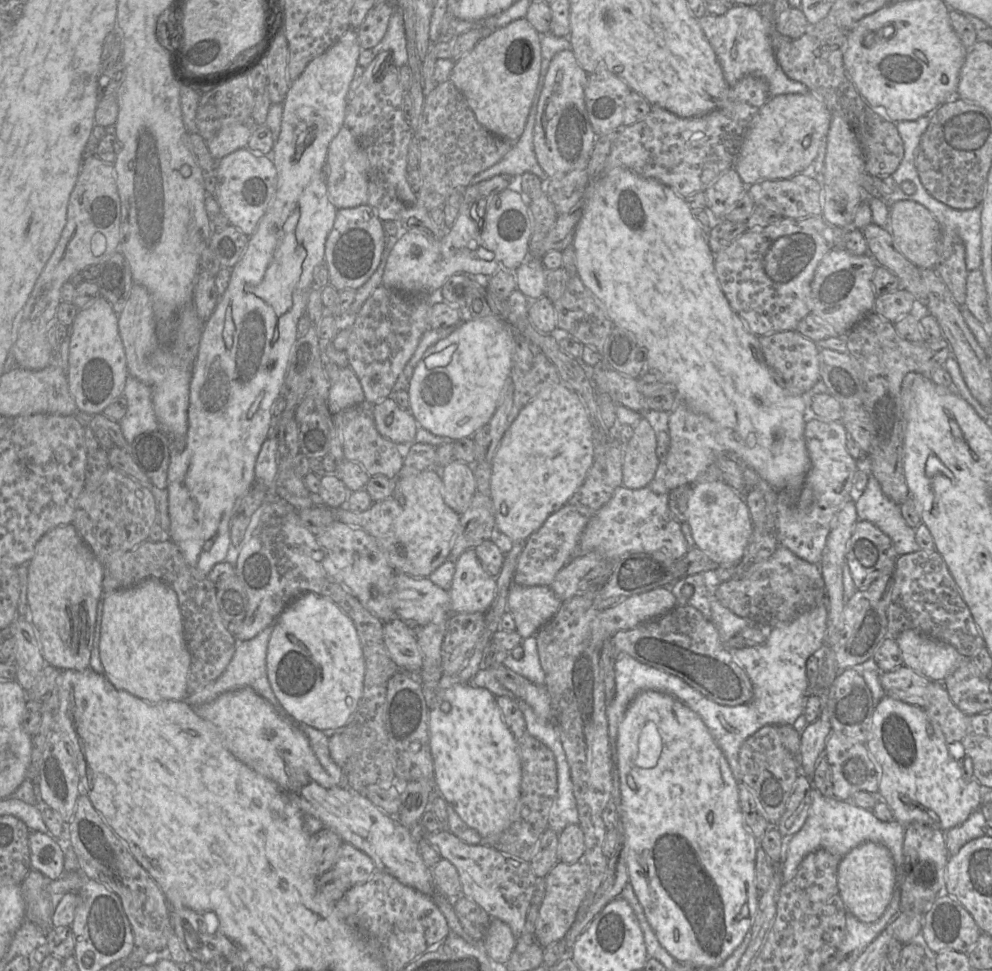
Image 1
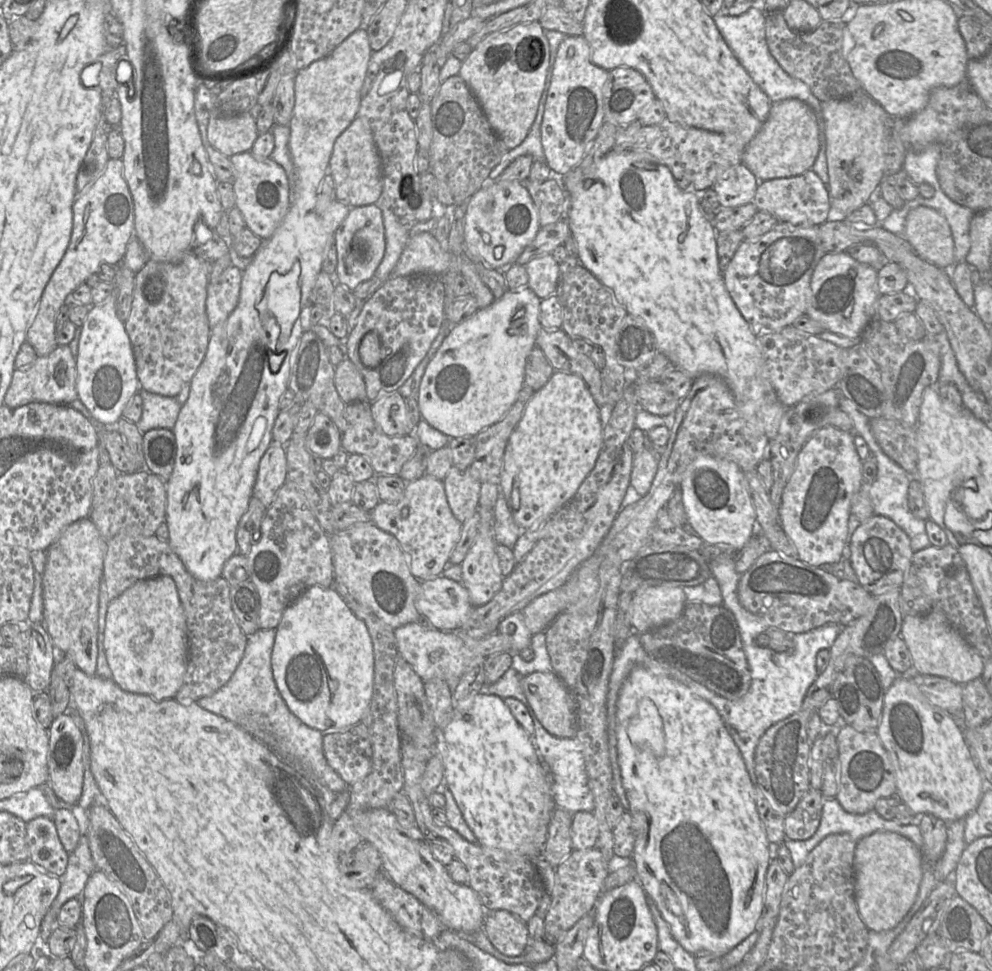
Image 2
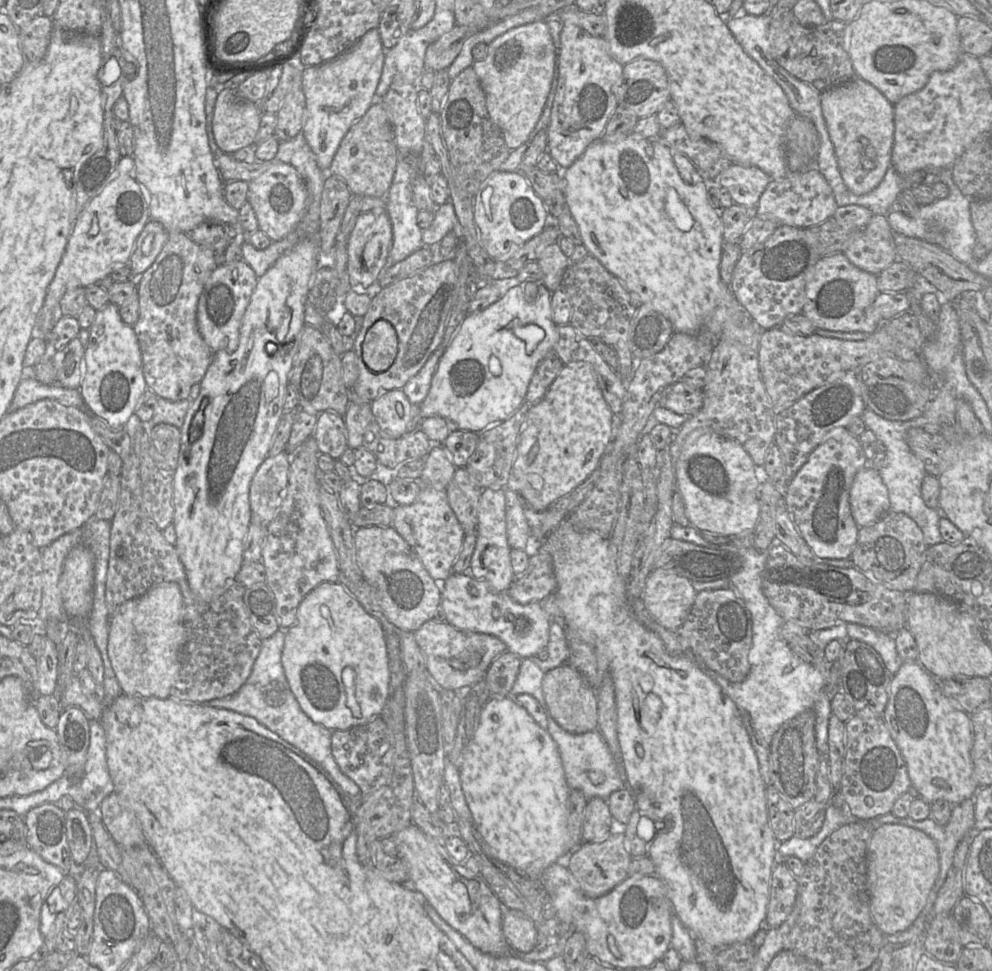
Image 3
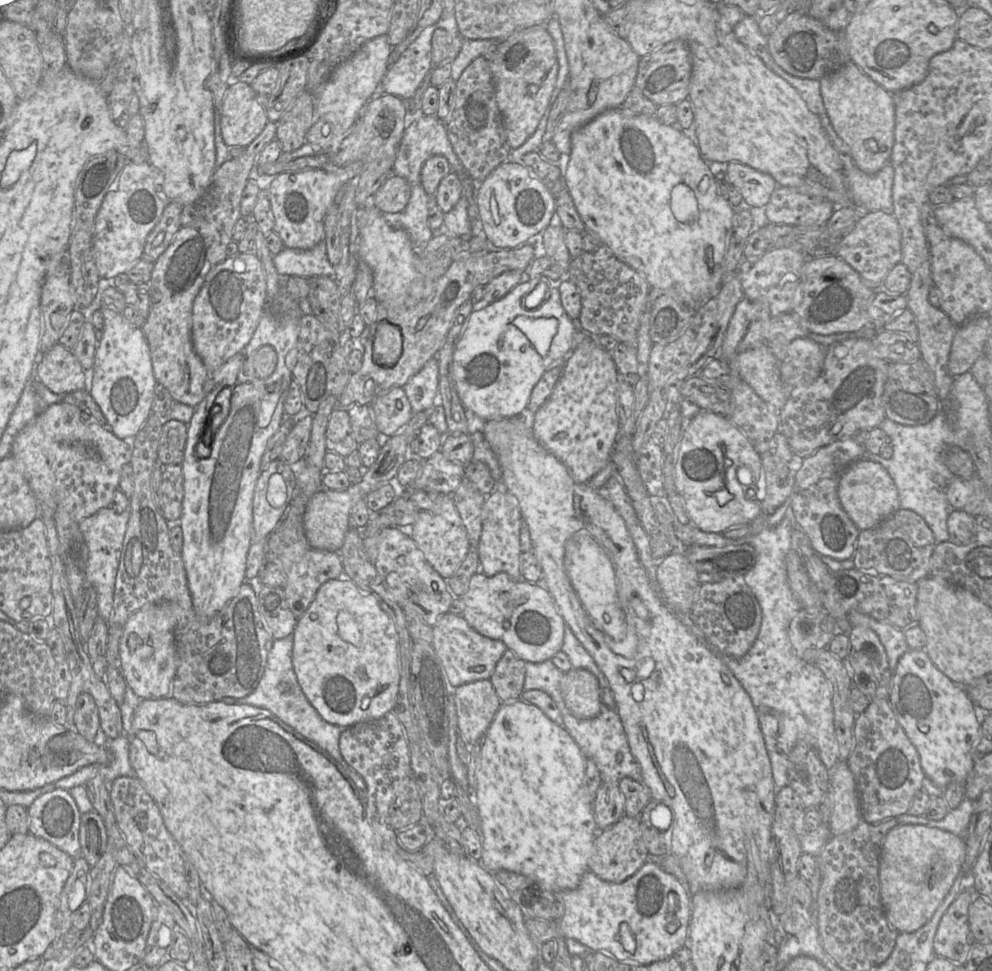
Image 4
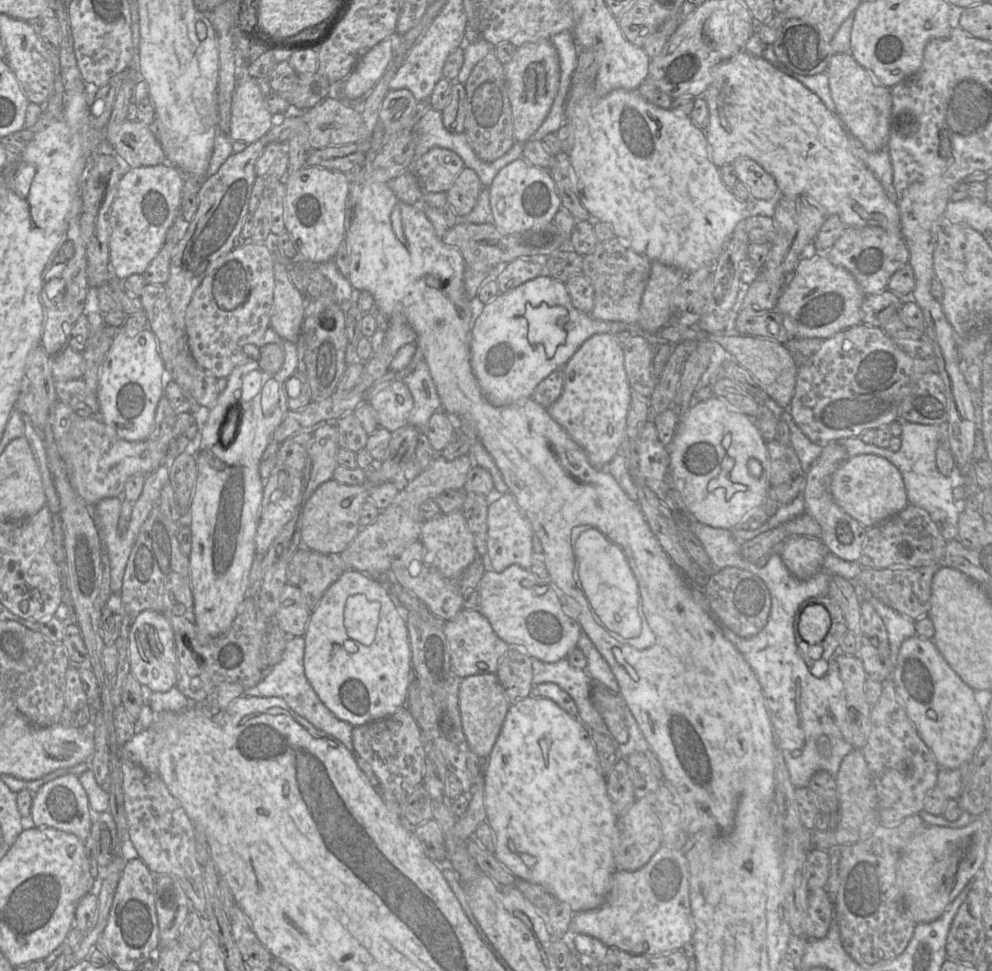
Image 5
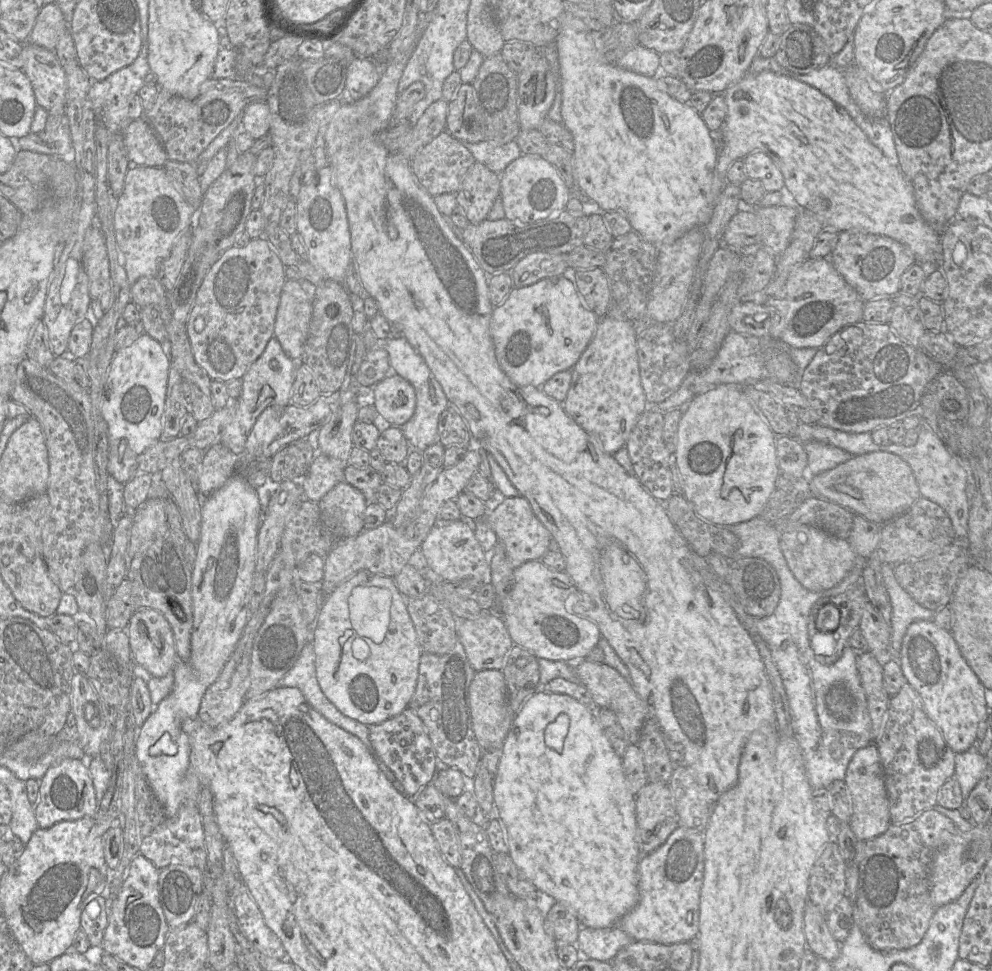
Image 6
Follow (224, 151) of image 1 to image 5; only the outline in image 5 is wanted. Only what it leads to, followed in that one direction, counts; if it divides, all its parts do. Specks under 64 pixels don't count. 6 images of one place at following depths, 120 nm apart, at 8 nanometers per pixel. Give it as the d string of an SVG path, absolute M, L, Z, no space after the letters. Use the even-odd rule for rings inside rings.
M241 77L232 95L229 138L249 145L265 136L274 122L255 78Z

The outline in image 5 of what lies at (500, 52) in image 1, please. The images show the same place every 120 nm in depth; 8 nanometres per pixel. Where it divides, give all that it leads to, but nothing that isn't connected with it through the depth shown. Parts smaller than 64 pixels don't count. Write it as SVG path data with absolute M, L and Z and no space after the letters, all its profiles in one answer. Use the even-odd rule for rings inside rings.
M550 39L525 43L517 47L513 59L504 64L504 70L515 141L525 143L542 125L557 96L560 80L559 56Z

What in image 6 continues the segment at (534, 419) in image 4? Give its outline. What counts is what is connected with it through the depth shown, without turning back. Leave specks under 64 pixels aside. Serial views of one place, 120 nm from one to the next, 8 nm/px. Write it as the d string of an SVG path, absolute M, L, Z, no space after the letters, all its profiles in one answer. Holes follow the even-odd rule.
M607 315L600 317L592 340L571 368L571 373L572 377L566 398L561 402L564 411L584 431L595 435L606 453L613 455L626 445L634 425L648 409L648 401L640 378L637 334L633 322Z

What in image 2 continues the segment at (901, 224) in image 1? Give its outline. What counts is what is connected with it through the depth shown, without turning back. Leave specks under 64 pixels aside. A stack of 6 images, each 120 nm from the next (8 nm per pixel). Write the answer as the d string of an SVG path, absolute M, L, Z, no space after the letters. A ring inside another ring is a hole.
M926 206L912 209L906 217L903 237L925 261L941 269L951 269L957 264L951 229L936 210Z

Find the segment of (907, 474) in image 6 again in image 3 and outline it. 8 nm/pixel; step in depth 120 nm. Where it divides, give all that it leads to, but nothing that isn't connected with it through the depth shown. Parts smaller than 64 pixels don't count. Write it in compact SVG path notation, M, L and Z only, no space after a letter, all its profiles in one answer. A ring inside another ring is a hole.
M865 466L856 474L849 503L852 517L859 528L872 525L891 513L888 490L878 470Z

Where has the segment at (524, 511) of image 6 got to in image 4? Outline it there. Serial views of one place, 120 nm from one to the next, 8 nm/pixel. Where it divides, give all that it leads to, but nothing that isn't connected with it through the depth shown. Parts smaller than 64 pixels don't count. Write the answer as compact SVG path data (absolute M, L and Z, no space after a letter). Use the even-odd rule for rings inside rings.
M502 484L486 496L483 506L483 524L477 547L480 570L486 576L505 572L514 581L523 580L520 572L520 529L523 524L518 501Z

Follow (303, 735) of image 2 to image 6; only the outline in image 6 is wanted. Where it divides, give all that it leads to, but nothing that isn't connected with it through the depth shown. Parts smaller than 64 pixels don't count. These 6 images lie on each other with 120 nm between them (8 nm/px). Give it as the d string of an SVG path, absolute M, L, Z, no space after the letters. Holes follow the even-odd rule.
M306 642L301 653L286 675L279 681L277 687L295 687L303 694L308 705L324 719L346 732L356 736L363 743L370 746L369 727L357 720L344 715L323 693L316 675L315 652L312 642Z

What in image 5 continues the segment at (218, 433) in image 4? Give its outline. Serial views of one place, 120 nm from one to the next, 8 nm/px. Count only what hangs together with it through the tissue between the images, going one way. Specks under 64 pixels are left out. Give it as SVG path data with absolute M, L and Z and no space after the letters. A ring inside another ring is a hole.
M268 327L263 338L256 344L257 347L262 347L268 343L275 343L281 347L284 352L284 362L281 369L274 373L269 374L267 372L263 372L261 374L261 383L262 386L259 389L259 392L256 396L249 400L243 400L243 388L246 381L246 378L249 376L249 373L252 371L261 371L258 361L248 358L248 360L244 361L237 365L231 374L227 377L227 386L224 391L220 392L220 395L217 399L216 404L210 408L206 414L202 417L202 425L199 431L199 441L197 445L193 445L191 451L185 452L196 452L196 463L197 463L197 479L195 483L194 493L191 499L191 502L188 506L188 509L183 511L187 514L188 524L192 533L192 549L189 555L189 563L190 563L190 579L191 579L191 587L192 587L192 595L194 598L194 609L195 609L195 620L196 624L202 634L205 634L210 637L218 637L225 633L231 626L233 620L235 619L239 606L244 601L247 596L248 584L249 584L249 574L252 563L256 556L256 544L255 544L255 534L257 530L258 516L262 504L263 499L263 484L262 478L259 472L260 459L268 447L269 443L272 440L273 433L277 429L277 427L282 422L285 414L288 409L288 397L286 391L286 382L292 376L292 374L297 371L298 366L298 352L296 349L296 343L290 342L281 338L272 327Z

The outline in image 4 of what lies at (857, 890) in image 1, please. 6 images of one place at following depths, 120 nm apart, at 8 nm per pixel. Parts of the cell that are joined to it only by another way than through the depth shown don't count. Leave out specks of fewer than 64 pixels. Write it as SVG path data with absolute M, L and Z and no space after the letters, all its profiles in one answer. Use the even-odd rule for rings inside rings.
M898 824L885 836L880 853L881 900L889 923L899 932L924 926L963 872L964 839L950 832L919 824Z

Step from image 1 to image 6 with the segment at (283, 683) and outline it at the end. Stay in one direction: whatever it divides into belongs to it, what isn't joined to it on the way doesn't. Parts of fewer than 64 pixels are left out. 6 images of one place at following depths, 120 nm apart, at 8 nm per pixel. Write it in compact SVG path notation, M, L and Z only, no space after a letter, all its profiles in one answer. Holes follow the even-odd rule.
M360 570L342 582L330 595L324 599L319 609L316 619L316 626L313 633L312 644L315 652L316 675L320 687L326 697L344 715L369 727L370 725L378 724L391 717L394 717L409 707L409 703L417 685L418 667L423 650L419 644L417 633L407 611L406 598L396 588L393 577L372 573L367 570ZM348 629L353 629L355 633L346 639L344 632Z

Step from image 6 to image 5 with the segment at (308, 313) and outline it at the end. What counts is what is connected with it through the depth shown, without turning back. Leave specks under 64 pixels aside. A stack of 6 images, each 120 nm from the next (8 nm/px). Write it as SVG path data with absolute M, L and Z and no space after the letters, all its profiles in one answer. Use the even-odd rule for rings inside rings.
M274 263L274 296L270 327L283 339L297 343L304 317L306 300L291 282L287 267Z

